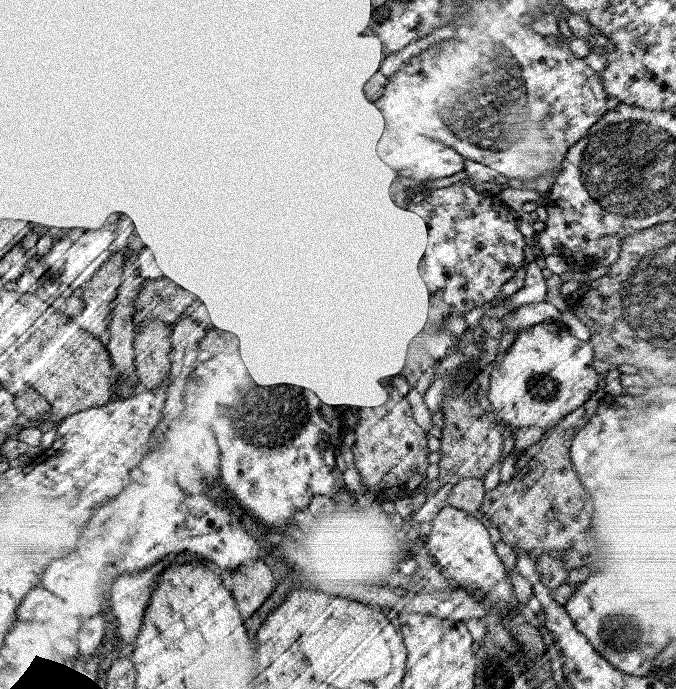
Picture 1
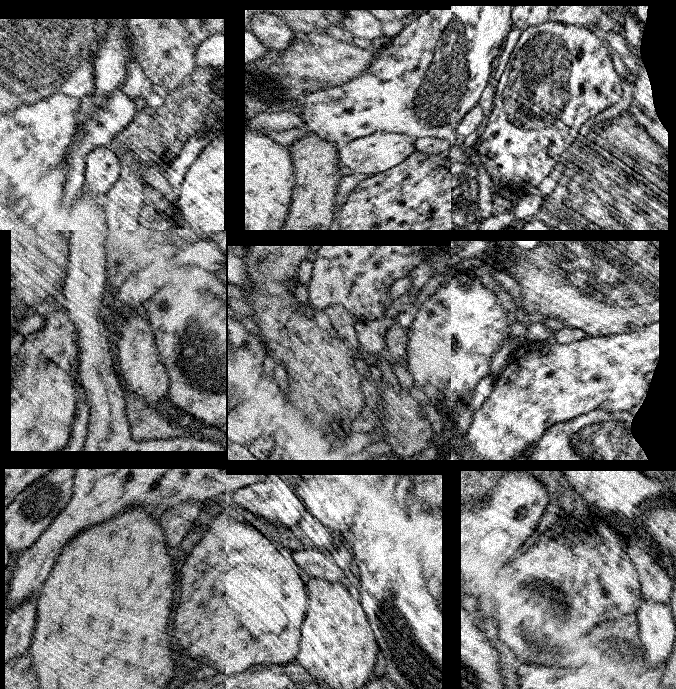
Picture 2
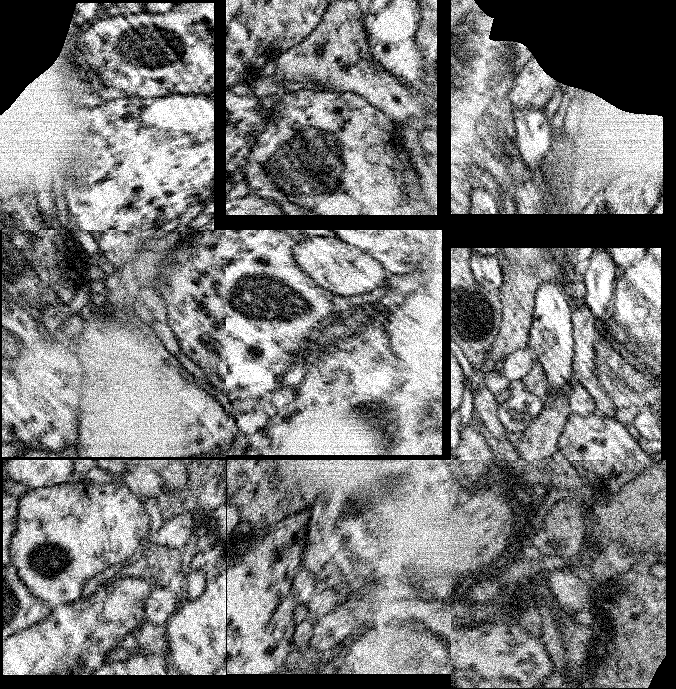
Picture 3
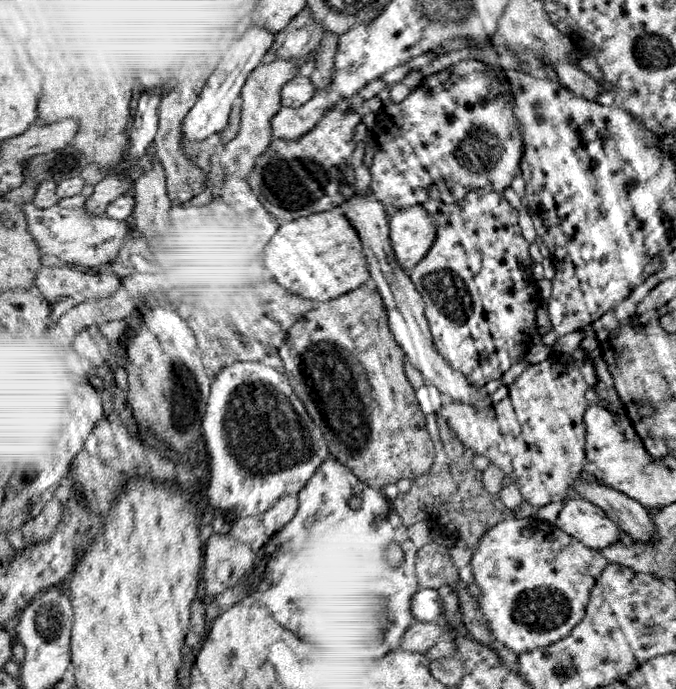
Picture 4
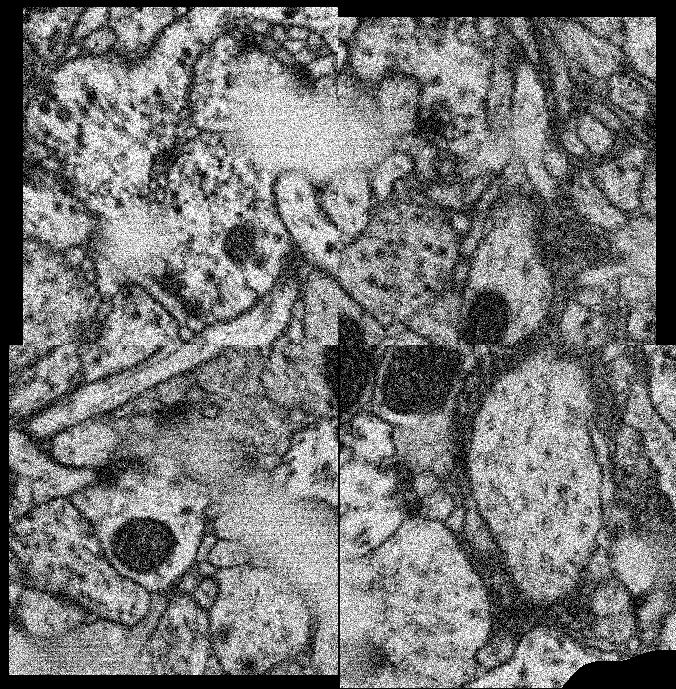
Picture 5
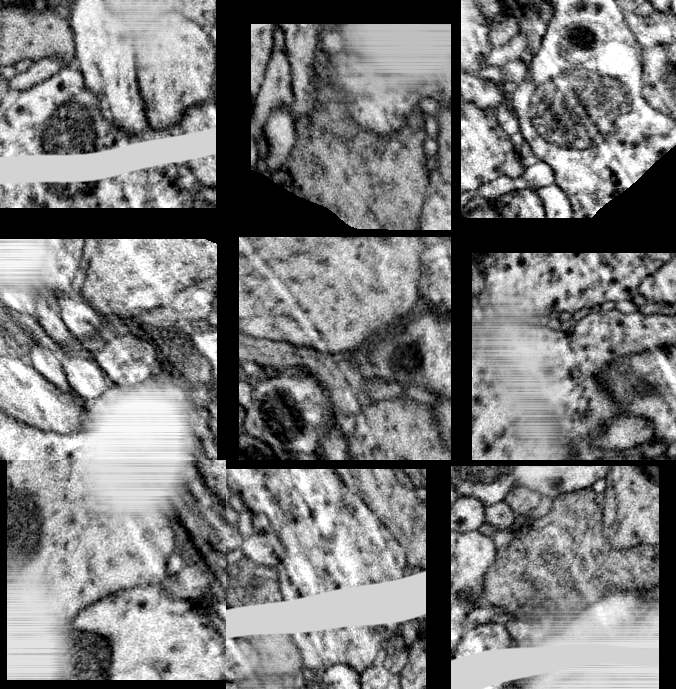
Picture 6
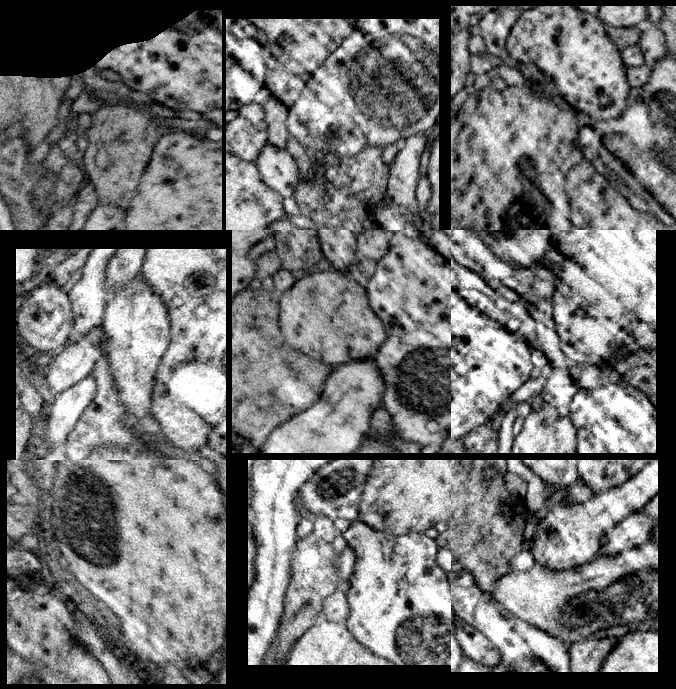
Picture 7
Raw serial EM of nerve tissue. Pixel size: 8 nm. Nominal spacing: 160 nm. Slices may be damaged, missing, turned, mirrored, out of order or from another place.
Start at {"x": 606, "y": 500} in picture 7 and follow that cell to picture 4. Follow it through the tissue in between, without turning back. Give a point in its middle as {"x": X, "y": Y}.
{"x": 591, "y": 524}

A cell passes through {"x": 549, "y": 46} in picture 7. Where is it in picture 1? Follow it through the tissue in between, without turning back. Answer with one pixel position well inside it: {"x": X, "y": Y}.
{"x": 649, "y": 69}

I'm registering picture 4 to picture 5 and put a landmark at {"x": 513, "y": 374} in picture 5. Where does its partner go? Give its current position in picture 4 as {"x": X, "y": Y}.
{"x": 177, "y": 440}

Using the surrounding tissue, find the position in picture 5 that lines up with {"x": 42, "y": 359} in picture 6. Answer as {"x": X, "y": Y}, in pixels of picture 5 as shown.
{"x": 568, "y": 214}

